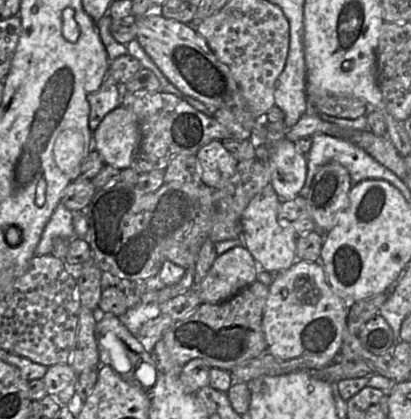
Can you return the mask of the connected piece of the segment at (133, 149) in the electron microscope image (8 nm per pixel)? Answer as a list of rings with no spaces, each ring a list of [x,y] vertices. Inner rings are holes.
[[[122,105],[106,114],[93,132],[93,148],[100,153],[105,165],[119,170],[132,167],[140,148],[140,130],[135,114]]]

